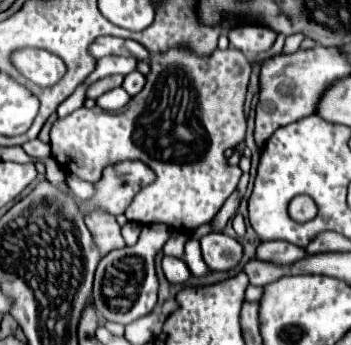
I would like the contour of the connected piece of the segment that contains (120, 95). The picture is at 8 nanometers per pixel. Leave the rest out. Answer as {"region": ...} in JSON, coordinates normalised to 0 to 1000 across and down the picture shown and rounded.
{"region":[[[330,252],[330,258],[302,264],[296,275],[285,275],[285,281],[274,287],[274,304],[279,304],[285,316],[330,322],[330,316],[348,316],[365,293],[370,293],[370,275],[365,275],[348,252]]]}

